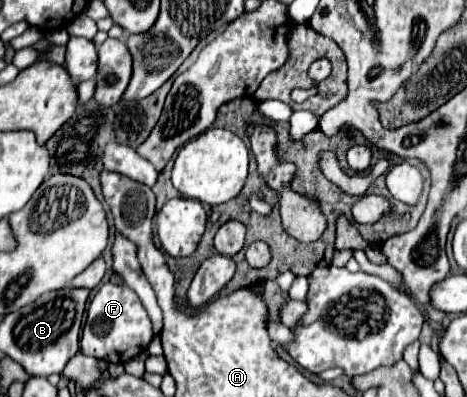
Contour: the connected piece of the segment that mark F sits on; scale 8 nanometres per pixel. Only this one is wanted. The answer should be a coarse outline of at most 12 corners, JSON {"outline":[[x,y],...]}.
{"outline":[[125,283],[89,301],[81,353],[125,363],[151,343],[151,319]]}

